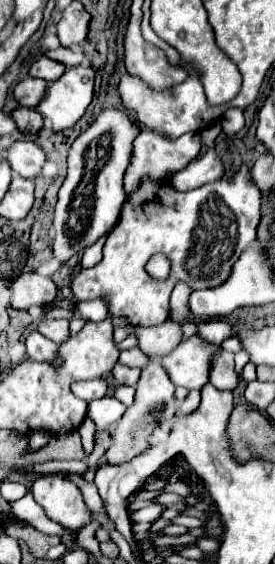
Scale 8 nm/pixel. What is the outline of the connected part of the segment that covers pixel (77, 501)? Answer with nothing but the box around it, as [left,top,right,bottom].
[33,474,91,530]

